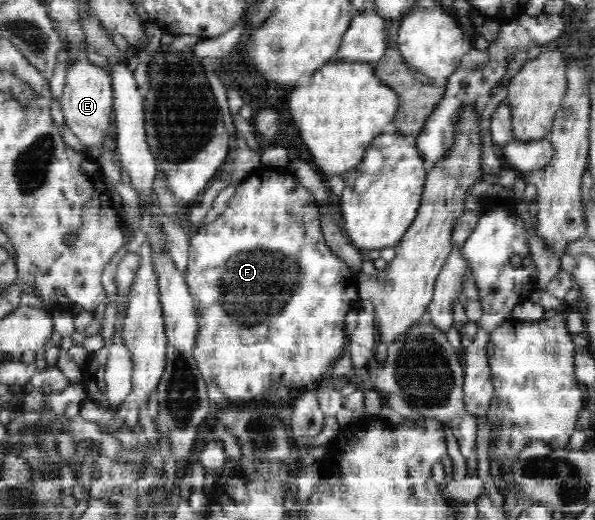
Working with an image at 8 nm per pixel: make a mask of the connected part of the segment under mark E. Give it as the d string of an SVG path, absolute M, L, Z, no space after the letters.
M79 57L70 68L67 68L61 106L64 124L87 148L109 143L114 125L113 88L110 71L106 67L100 68L88 59Z

